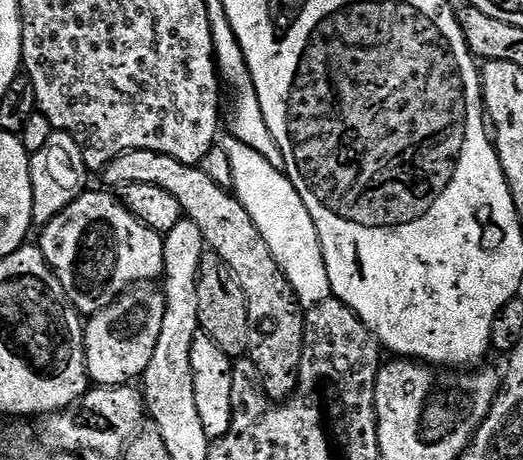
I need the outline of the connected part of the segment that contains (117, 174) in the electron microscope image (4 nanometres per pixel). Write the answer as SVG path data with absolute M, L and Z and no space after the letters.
M134 149L122 153L108 163L101 177L105 184L114 187L133 183L156 185L161 187L161 191L169 191L169 195L181 203L184 218L197 223L204 246L225 259L229 271L237 275L237 283L241 283L241 291L245 291L245 303L249 307L247 353L259 372L264 394L272 402L286 402L299 385L305 310L295 297L289 279L285 279L277 259L273 259L269 243L265 243L261 231L257 231L257 223L249 219L249 211L245 211L239 198L230 188L209 179L199 165L186 165L157 151Z

